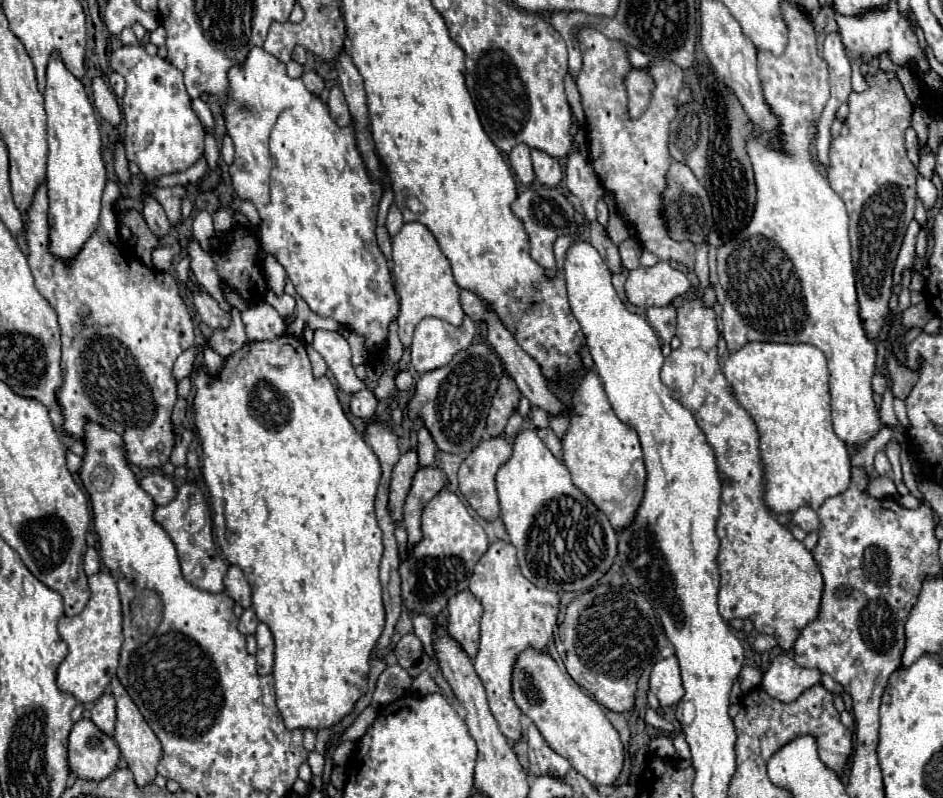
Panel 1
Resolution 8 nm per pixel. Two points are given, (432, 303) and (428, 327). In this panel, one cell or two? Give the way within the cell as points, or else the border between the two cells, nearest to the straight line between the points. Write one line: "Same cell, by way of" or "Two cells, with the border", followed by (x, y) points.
Two cells, with the border (408, 350), (412, 344), (415, 328), (423, 318), (440, 318), (445, 322), (451, 323), (453, 326), (461, 326), (466, 315)

